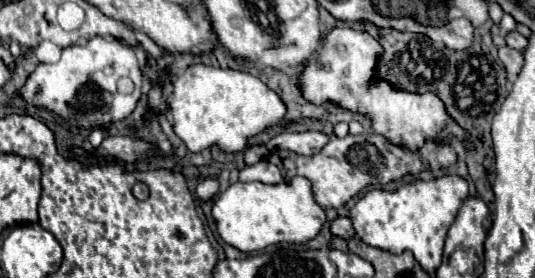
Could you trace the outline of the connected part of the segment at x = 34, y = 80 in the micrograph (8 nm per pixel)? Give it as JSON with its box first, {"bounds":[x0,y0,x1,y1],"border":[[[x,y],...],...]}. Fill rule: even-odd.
{"bounds":[20,36,144,130],"border":[[[94,36],[86,46],[68,46],[62,50],[62,58],[54,64],[38,64],[36,70],[28,76],[28,80],[24,82],[24,86],[20,88],[20,96],[34,106],[42,106],[48,108],[52,112],[56,112],[60,118],[64,118],[72,128],[80,128],[80,130],[88,130],[94,124],[114,124],[114,122],[122,122],[138,104],[140,96],[142,96],[142,82],[144,82],[144,74],[142,68],[138,64],[138,58],[134,54],[134,50],[124,44],[118,38],[102,38],[102,36]],[[120,78],[130,78],[134,82],[134,92],[130,94],[120,94],[116,82]]]}

